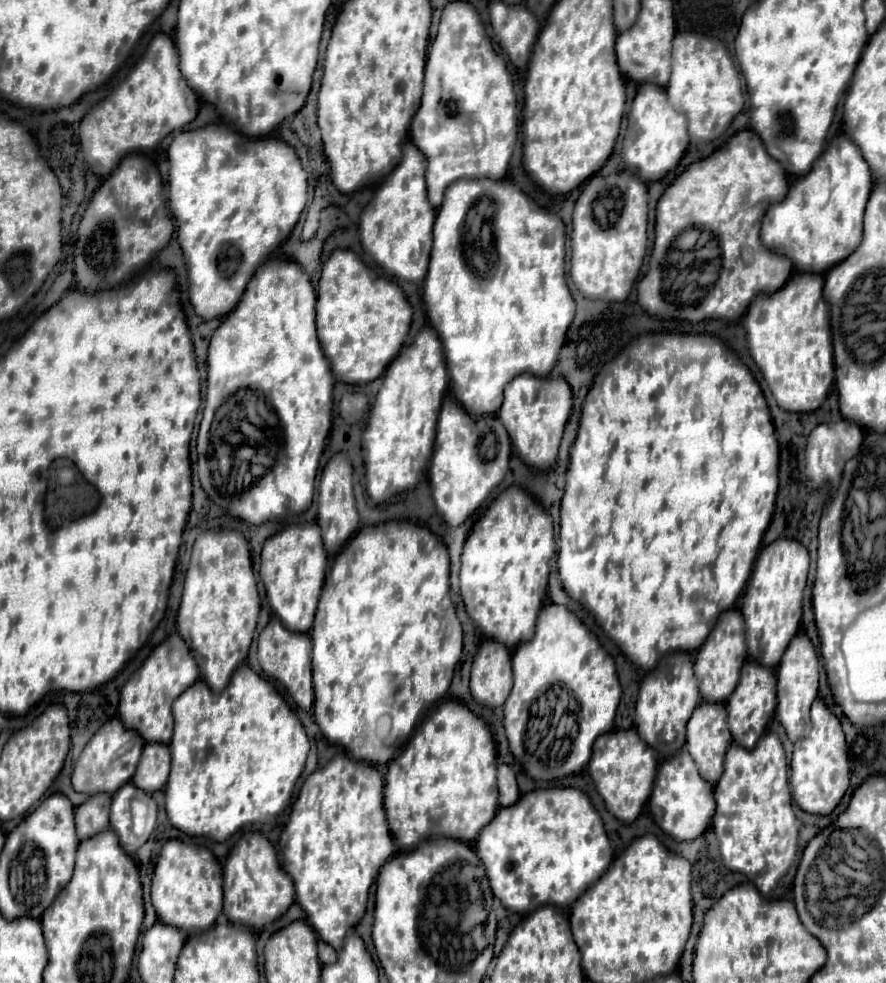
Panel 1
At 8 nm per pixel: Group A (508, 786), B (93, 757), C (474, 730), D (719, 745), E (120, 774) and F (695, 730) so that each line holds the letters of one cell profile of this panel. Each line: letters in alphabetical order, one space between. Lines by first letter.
A
B E
C
D F

